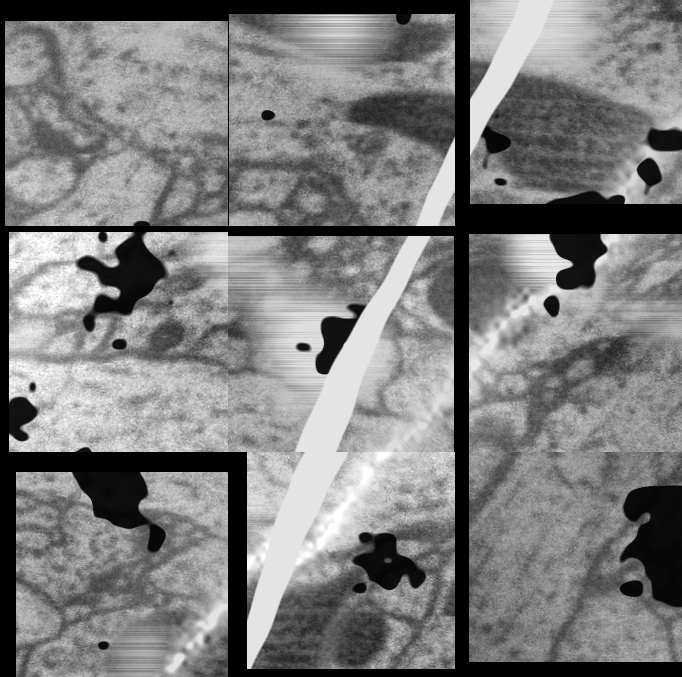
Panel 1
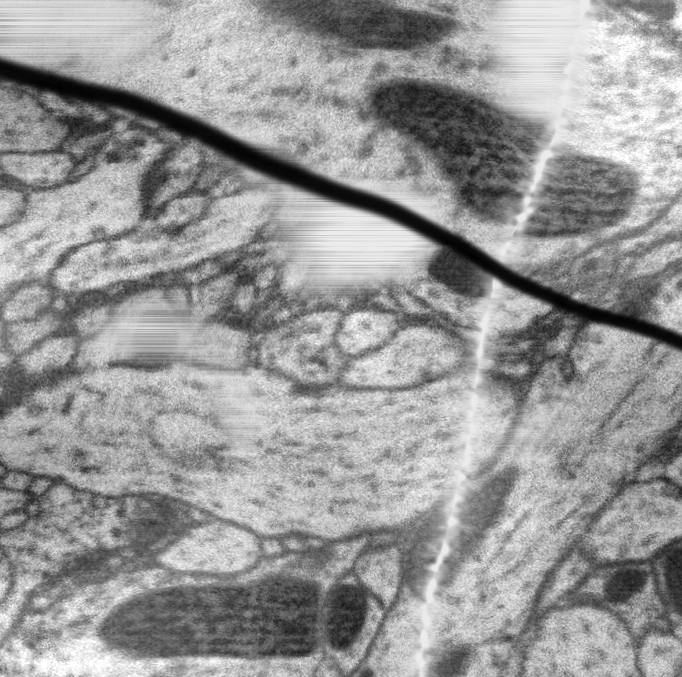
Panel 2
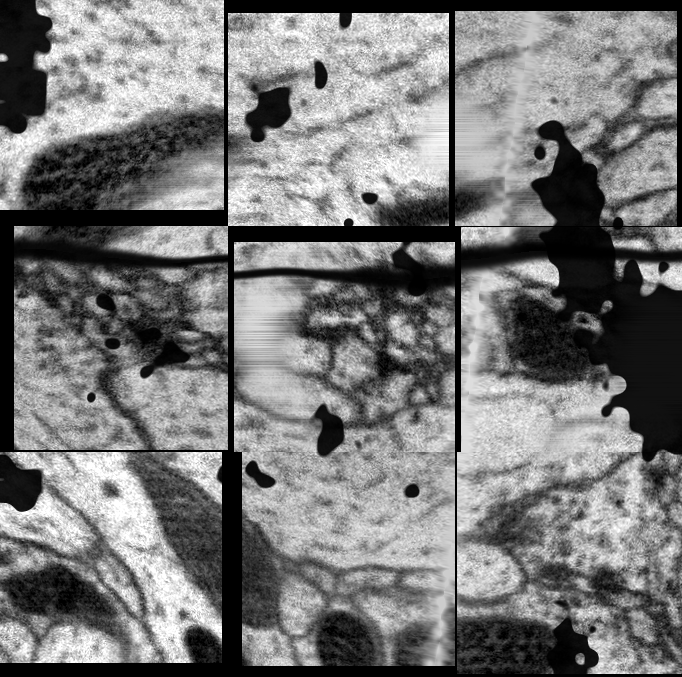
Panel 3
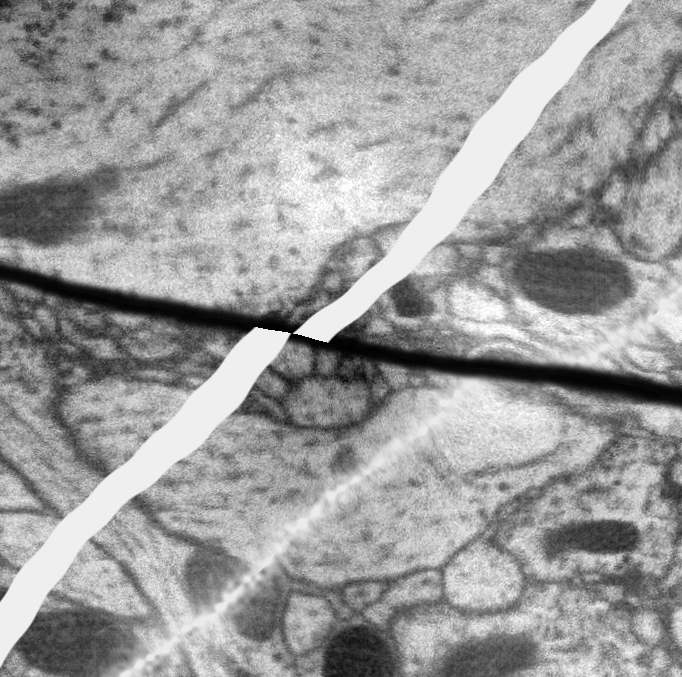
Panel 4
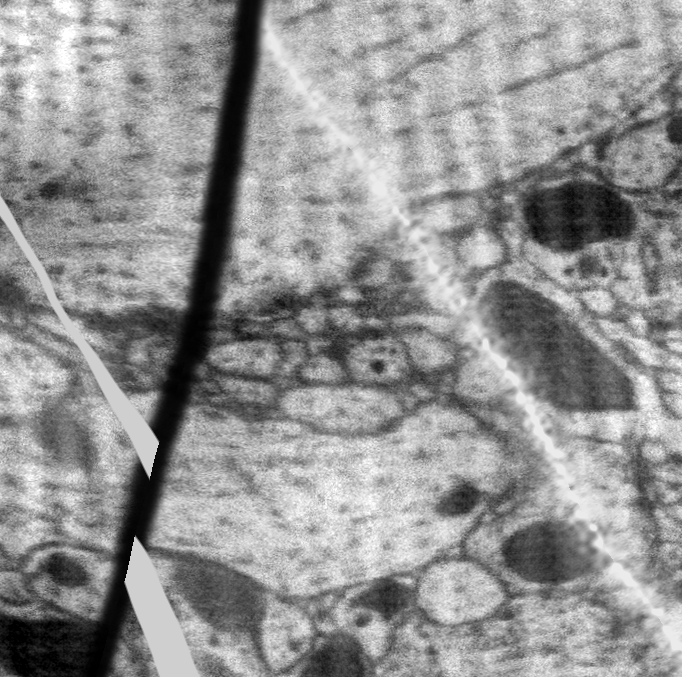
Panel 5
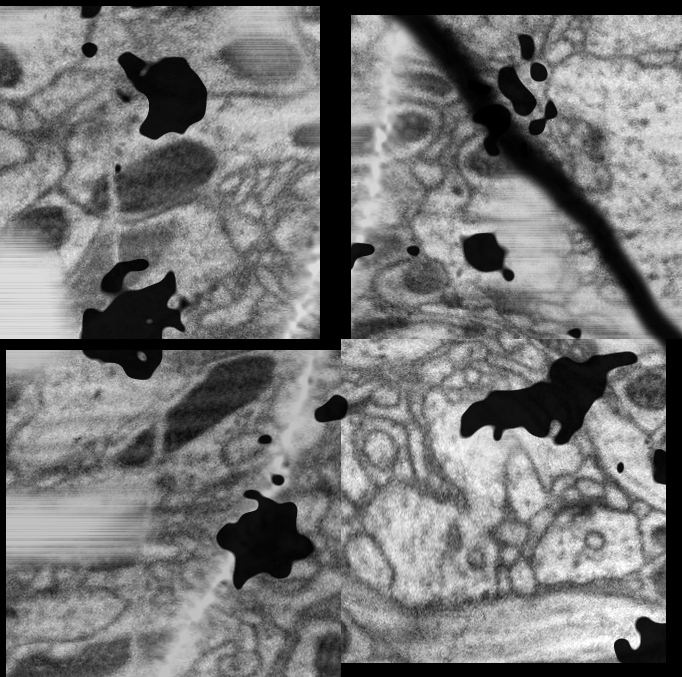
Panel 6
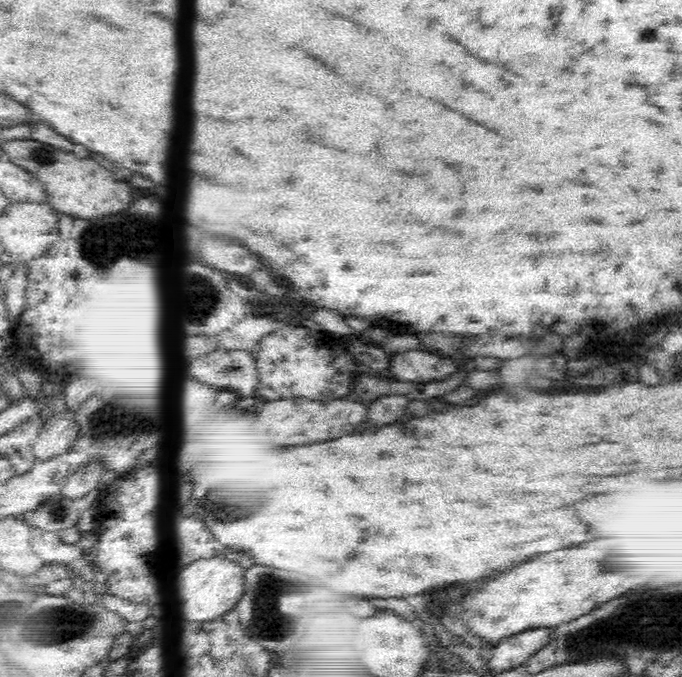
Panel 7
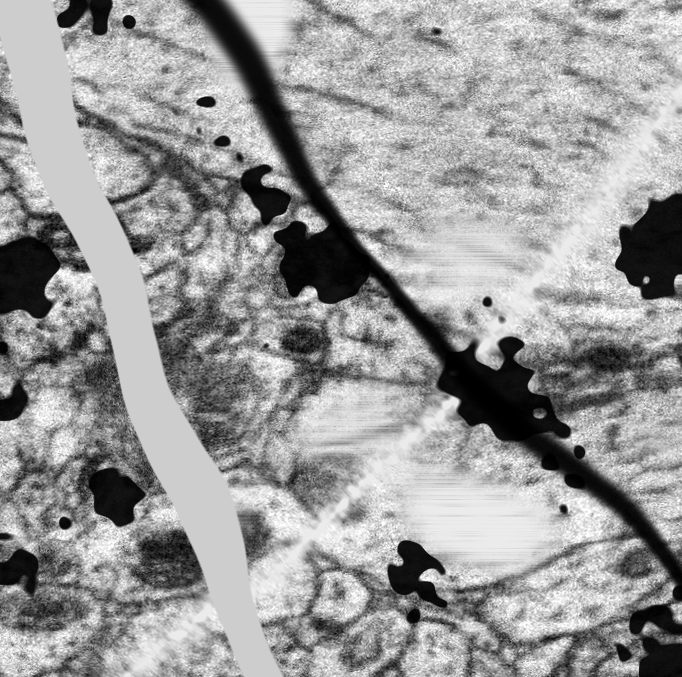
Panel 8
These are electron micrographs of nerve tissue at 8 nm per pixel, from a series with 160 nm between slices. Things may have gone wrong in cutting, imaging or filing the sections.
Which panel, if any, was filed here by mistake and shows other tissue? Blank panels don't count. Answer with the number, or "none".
6

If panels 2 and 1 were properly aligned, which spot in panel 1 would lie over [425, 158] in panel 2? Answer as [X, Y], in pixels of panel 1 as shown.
[433, 160]

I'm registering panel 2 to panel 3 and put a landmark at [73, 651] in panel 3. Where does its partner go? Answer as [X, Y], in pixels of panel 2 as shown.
[608, 675]

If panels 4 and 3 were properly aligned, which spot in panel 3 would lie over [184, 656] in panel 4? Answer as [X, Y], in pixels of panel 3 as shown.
[159, 638]

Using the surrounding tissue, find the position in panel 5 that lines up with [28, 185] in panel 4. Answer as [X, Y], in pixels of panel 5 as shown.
[83, 161]

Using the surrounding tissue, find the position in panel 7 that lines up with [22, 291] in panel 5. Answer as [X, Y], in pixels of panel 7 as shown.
[668, 273]

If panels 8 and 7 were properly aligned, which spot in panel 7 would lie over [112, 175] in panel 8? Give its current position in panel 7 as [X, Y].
[103, 205]

